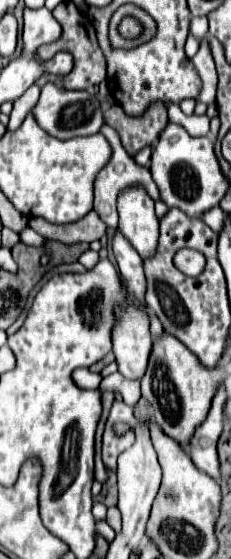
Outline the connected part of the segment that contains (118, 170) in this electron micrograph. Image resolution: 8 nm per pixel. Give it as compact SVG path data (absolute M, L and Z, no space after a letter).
M104 125L100 133L102 133L102 135L108 139L108 143L112 145L114 155L112 155L110 163L98 173L98 179L96 179L96 183L94 183L94 211L100 215L100 219L102 219L110 229L116 229L116 227L118 227L116 201L118 201L118 195L120 195L126 187L146 187L146 193L148 193L154 201L160 199L160 191L158 191L158 185L154 183L154 179L152 179L152 175L150 175L150 169L138 165L138 163L126 153L126 149L122 147L122 141L118 139L118 135L116 135L116 131L114 131L112 127Z

